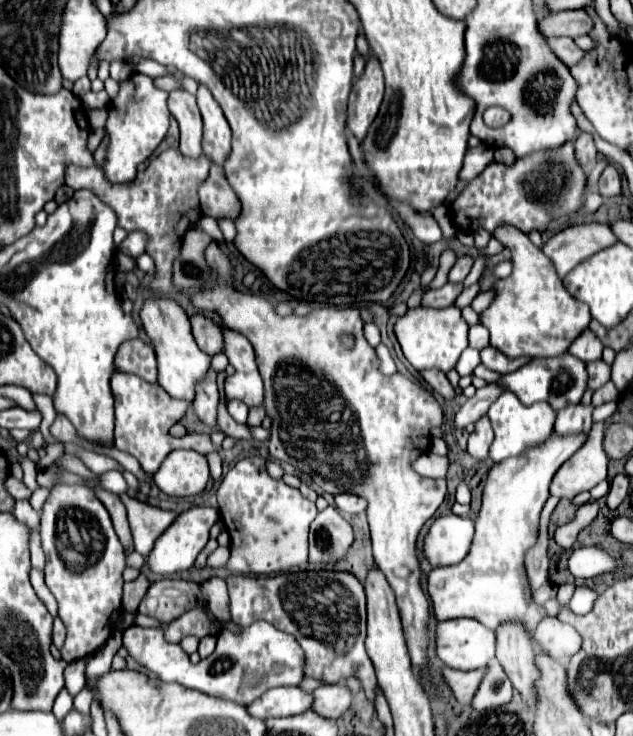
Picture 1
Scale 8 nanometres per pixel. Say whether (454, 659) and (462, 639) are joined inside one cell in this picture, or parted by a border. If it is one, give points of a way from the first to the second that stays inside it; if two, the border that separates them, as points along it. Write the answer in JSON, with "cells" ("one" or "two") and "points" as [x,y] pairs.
{"cells":"one","points":[[452,657]]}

